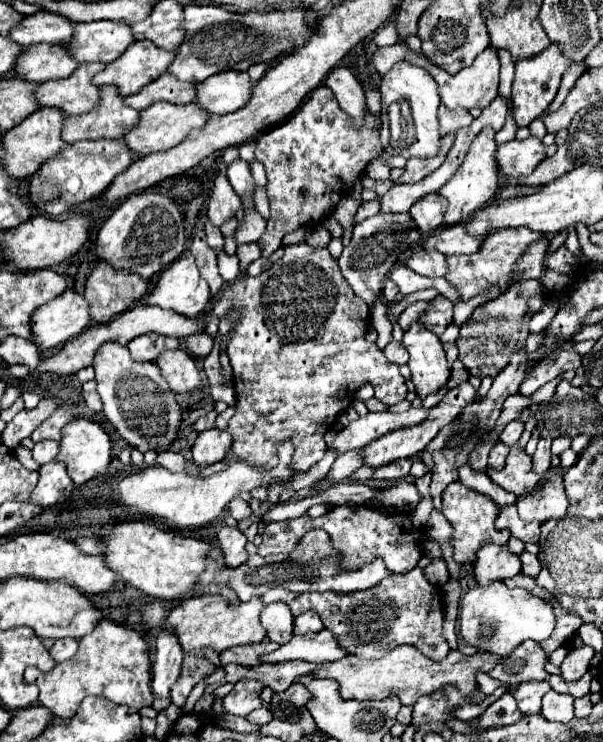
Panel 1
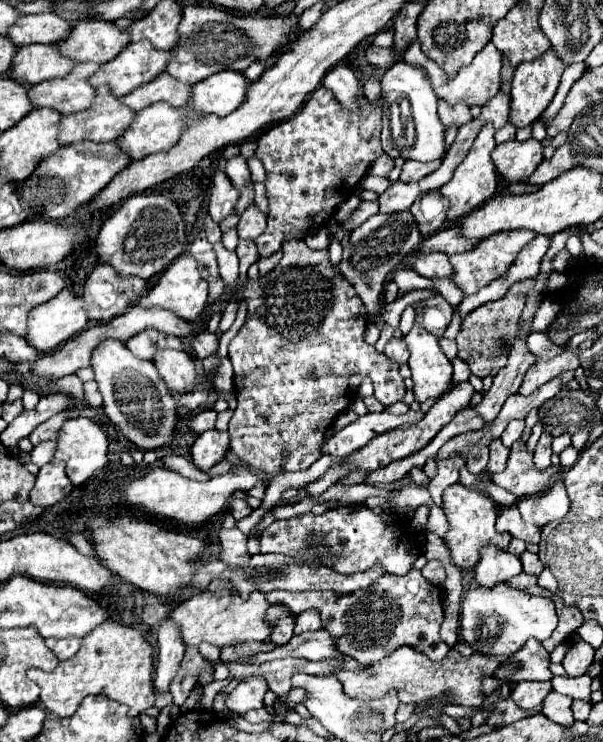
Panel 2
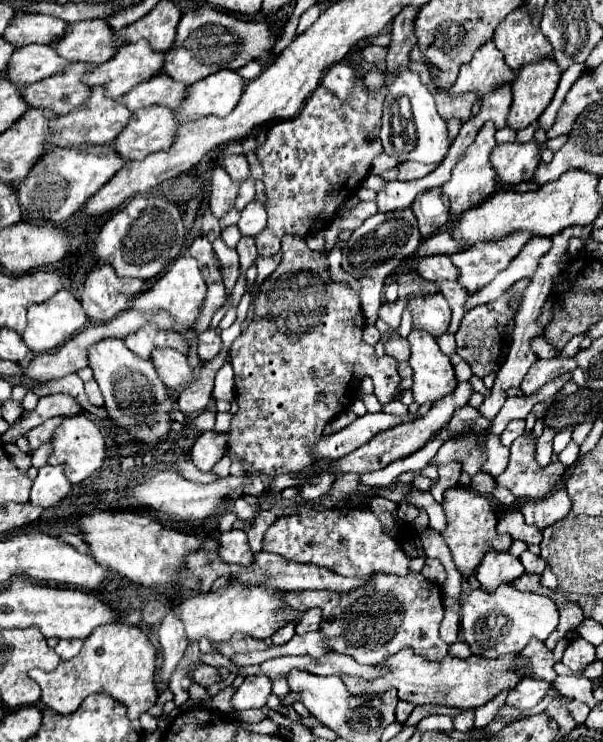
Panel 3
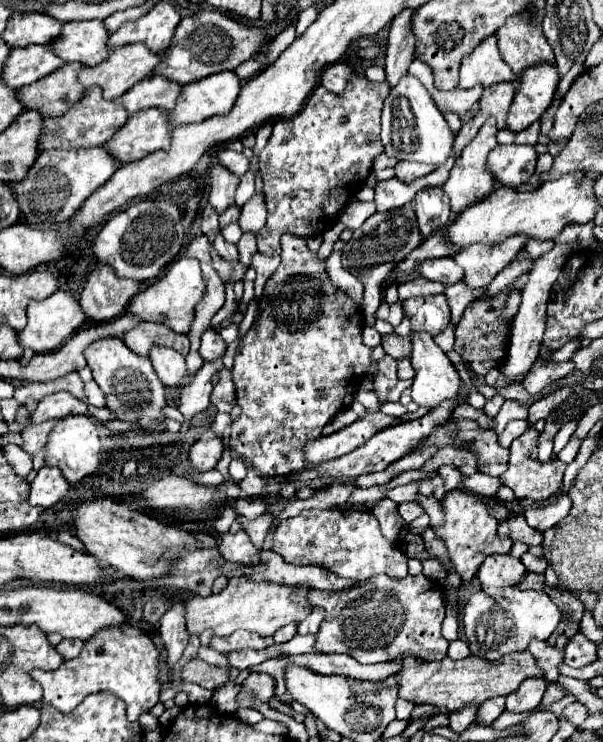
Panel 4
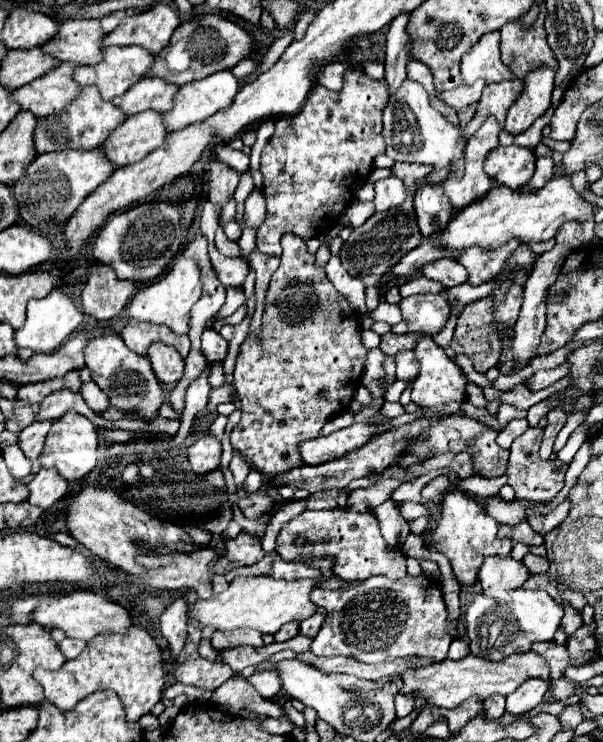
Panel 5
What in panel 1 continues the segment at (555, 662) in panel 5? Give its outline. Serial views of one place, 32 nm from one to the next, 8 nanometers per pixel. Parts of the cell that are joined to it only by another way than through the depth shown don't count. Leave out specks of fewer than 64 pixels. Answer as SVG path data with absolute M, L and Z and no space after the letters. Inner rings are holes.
M526 640L524 644L520 644L520 648L510 652L508 658L500 658L500 664L496 664L496 668L488 672L488 676L508 686L528 680L548 680L550 674L544 668L546 662L548 656L540 648L540 644L534 640Z

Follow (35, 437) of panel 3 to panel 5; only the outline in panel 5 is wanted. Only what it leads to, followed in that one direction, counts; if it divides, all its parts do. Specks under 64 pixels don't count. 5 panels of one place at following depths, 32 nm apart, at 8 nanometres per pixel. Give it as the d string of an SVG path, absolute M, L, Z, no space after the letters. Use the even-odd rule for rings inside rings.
M44 420L44 422L34 422L34 424L30 424L28 428L24 428L24 430L18 434L18 446L20 446L20 450L26 454L26 458L34 460L34 458L40 456L50 426L52 426L52 422L48 422L48 420Z

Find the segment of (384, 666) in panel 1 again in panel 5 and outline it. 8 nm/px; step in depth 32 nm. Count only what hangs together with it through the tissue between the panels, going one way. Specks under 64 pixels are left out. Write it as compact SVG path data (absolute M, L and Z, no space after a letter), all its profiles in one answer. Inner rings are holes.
M526 652L526 654L516 654L510 656L504 662L488 662L484 658L478 656L464 656L462 660L442 660L438 664L430 664L426 668L416 668L416 670L406 670L404 672L404 688L402 692L410 694L416 692L416 696L422 696L428 700L428 704L436 704L440 708L456 708L458 704L462 704L466 698L470 696L480 696L482 700L486 700L490 694L498 692L498 694L510 694L514 692L514 688L518 688L522 682L530 680L530 678L542 678L546 682L550 682L548 676L550 668L544 662L544 658L536 652Z

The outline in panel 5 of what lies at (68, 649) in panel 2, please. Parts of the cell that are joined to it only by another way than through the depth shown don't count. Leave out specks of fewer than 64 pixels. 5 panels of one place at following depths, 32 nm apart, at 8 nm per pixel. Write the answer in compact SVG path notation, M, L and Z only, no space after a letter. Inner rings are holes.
M66 638L66 640L62 640L62 642L60 642L60 650L62 650L62 654L66 656L66 660L76 658L84 648L86 648L86 642L84 642L84 640Z

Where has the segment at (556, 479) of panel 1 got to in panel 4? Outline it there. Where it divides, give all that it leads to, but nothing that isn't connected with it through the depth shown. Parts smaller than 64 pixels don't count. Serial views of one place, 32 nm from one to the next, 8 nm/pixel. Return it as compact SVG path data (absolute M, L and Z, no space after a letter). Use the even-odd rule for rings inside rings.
M554 496L552 500L534 502L534 504L526 506L524 518L538 532L546 532L548 528L556 526L560 520L564 520L568 516L570 506L572 506L572 502L568 496Z

